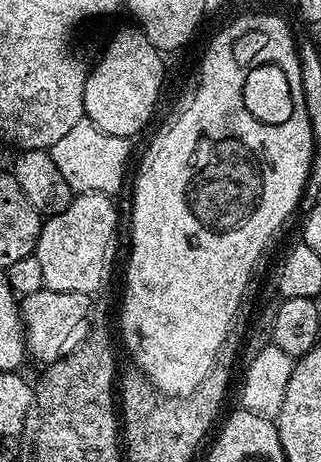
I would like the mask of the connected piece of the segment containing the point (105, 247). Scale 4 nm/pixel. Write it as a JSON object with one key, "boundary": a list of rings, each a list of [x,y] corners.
{"boundary":[[[77,193],[66,212],[58,212],[58,216],[43,219],[35,256],[42,267],[44,289],[82,292],[92,296],[107,280],[108,273],[112,270],[112,249],[116,246],[116,206],[111,200],[113,199],[107,193]]]}

